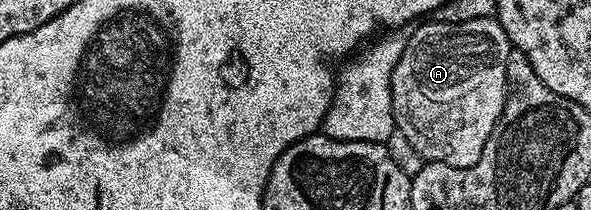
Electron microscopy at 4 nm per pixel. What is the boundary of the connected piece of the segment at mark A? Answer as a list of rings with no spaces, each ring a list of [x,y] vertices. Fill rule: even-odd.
[[[461,29],[438,43],[425,43],[410,51],[401,51],[389,77],[393,91],[393,122],[396,130],[411,141],[415,153],[428,162],[446,163],[447,166],[472,169],[480,161],[484,147],[491,143],[505,113],[507,88],[510,86],[507,65],[511,44],[502,29],[482,31]]]

